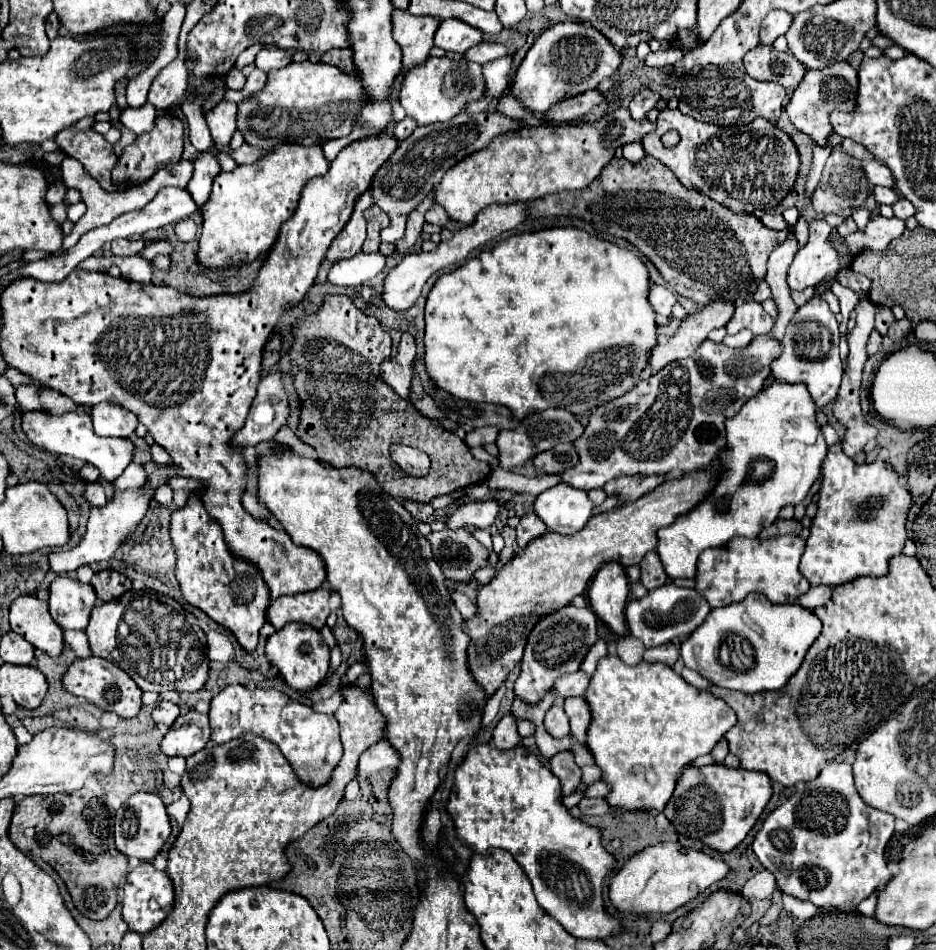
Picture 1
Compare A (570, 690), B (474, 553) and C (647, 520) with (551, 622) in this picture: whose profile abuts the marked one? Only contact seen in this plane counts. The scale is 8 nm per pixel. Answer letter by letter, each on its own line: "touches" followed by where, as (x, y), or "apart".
A: touches (565, 674)
B: apart
C: touches (535, 624)

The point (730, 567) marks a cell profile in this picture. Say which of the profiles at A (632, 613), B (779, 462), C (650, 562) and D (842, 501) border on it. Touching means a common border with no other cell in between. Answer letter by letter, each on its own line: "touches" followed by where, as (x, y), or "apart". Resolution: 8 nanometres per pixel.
A: touches (704, 597)
B: touches (720, 547)
C: apart
D: touches (798, 566)

